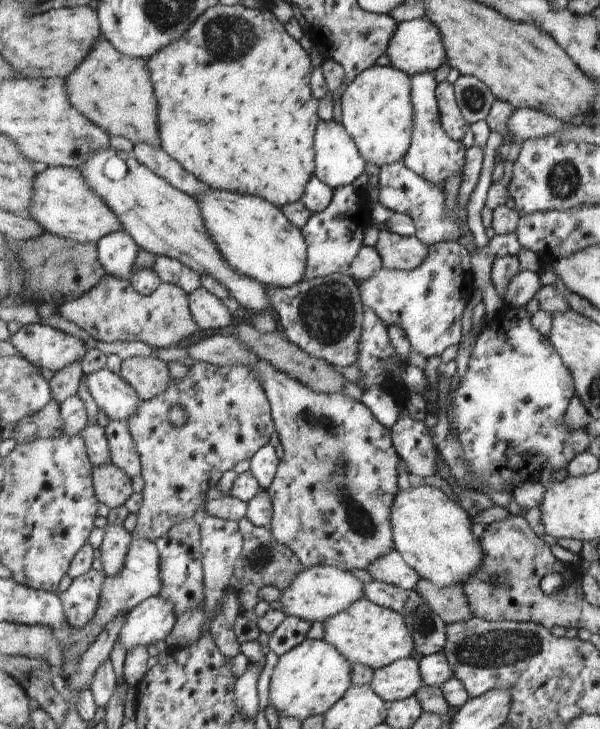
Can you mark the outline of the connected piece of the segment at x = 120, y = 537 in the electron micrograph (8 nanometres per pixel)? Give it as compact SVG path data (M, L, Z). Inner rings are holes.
M110 525L106 528L106 536L100 546L103 554L100 559L109 577L117 577L124 572L133 540L133 534L124 525Z

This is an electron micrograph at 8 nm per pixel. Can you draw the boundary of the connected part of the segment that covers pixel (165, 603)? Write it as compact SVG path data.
M162 595L150 597L128 612L126 626L119 641L128 652L138 645L156 645L172 634L178 616L174 601Z

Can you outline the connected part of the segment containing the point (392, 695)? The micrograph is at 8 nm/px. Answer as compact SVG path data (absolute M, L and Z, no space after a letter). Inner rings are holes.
M416 658L398 659L374 670L370 686L388 704L416 695L422 687Z

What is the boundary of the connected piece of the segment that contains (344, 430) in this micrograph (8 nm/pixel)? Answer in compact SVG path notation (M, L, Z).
M213 335L199 340L188 353L196 361L219 367L249 365L266 392L284 456L270 487L266 489L273 503L271 535L290 548L304 569L316 565L338 567L346 571L366 569L376 559L395 548L392 542L394 494L398 492L398 458L392 430L382 426L367 406L338 393L317 393L294 377L278 371L273 364L259 359L242 341L231 336Z

